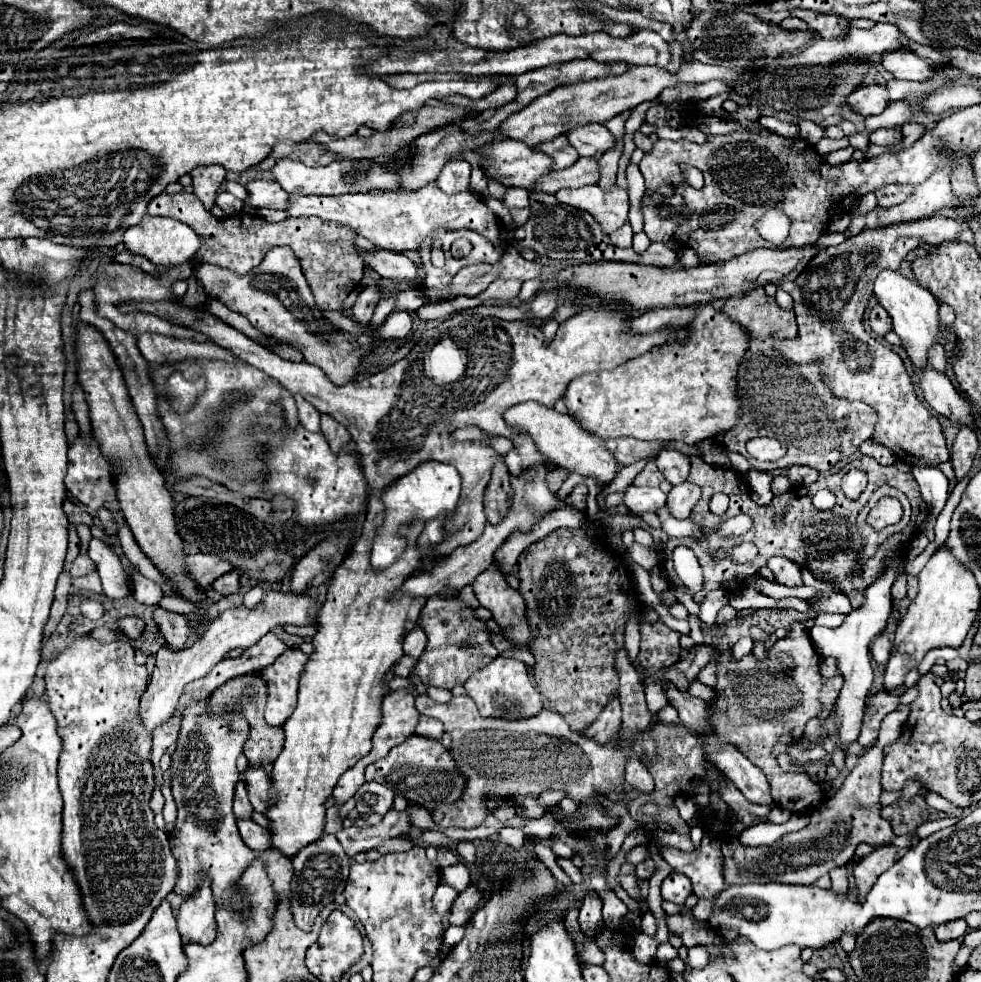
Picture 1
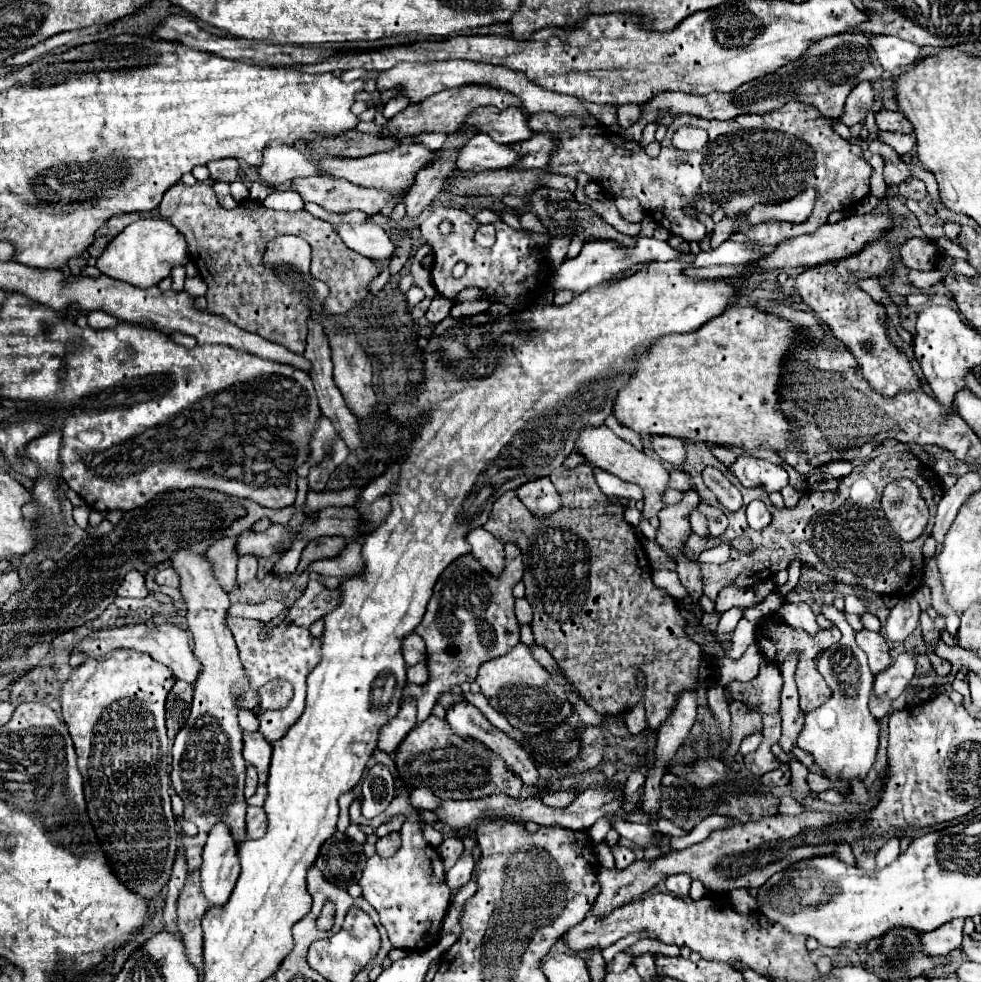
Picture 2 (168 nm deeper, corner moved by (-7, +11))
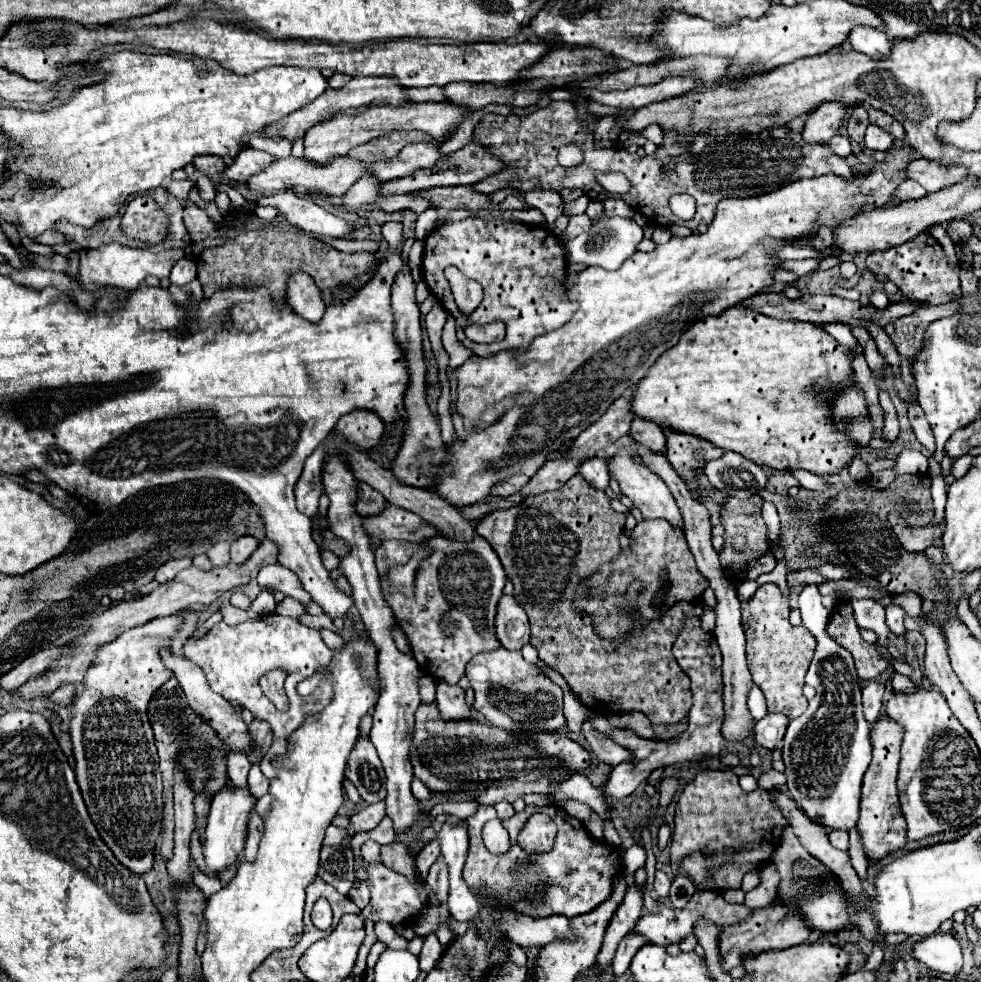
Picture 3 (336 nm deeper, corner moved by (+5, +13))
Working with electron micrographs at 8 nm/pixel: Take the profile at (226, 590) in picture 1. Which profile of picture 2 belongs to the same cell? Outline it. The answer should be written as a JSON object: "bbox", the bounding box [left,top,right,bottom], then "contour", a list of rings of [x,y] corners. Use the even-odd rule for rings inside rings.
{"bbox":[238,554,258,584],"contour":[[[246,554],[246,556],[240,556],[240,562],[238,562],[238,582],[244,584],[244,582],[250,582],[256,578],[256,570],[258,570],[258,558]]]}

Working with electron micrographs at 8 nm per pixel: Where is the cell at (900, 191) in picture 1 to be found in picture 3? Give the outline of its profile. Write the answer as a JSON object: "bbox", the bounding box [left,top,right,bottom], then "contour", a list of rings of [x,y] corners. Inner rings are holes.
{"bbox":[894,180,926,202],"contour":[[[904,180],[900,186],[894,190],[894,202],[904,202],[904,200],[916,200],[926,196],[926,190],[914,182],[914,180]]]}

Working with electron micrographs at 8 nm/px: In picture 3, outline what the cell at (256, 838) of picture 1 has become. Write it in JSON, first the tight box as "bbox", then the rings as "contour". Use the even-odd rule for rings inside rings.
{"bbox":[244,810,262,860],"contour":[[[252,810],[248,818],[248,834],[246,834],[246,846],[244,846],[244,856],[248,860],[254,860],[254,852],[258,852],[258,840],[262,838],[262,818]]]}

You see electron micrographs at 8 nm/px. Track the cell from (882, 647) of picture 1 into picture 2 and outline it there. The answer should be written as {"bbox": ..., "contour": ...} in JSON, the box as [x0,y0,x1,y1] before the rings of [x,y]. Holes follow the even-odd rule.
{"bbox":[884,596,920,642],"contour":[[[904,596],[892,610],[884,626],[884,636],[892,642],[904,642],[920,622],[920,606],[914,596]]]}

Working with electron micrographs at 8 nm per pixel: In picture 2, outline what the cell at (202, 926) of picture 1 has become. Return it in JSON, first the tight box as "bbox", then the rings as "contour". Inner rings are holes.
{"bbox":[202,822,238,904],"contour":[[[218,822],[202,854],[202,892],[210,904],[228,902],[238,880],[238,842],[224,822]]]}

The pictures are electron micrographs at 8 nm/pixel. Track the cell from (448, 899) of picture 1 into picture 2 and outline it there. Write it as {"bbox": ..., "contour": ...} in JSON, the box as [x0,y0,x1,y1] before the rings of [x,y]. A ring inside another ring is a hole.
{"bbox":[446,850,474,886],"contour":[[[470,850],[462,852],[462,858],[446,872],[446,884],[448,886],[464,886],[472,878],[472,868],[474,868],[474,858]]]}

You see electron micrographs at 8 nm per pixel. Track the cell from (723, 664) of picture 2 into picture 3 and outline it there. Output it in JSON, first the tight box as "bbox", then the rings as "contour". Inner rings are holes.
{"bbox":[748,684,766,720],"contour":[[[752,684],[750,694],[748,694],[748,710],[754,720],[760,720],[766,716],[766,700],[758,684]]]}

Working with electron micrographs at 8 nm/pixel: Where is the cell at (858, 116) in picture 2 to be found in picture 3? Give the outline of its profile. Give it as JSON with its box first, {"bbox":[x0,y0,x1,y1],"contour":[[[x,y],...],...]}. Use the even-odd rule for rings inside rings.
{"bbox":[804,102,846,142],"contour":[[[824,102],[820,104],[812,114],[810,120],[806,120],[804,126],[804,138],[808,142],[828,142],[832,136],[838,134],[842,120],[846,114],[846,106],[840,102]]]}

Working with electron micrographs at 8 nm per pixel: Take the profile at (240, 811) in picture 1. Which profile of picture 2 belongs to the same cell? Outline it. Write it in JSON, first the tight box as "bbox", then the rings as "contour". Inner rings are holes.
{"bbox":[244,766,258,798],"contour":[[[248,766],[248,772],[246,772],[246,790],[244,790],[246,798],[250,798],[256,792],[256,786],[258,786],[258,774],[256,774],[256,770],[252,766]]]}

